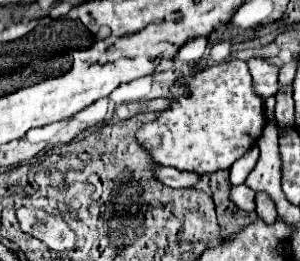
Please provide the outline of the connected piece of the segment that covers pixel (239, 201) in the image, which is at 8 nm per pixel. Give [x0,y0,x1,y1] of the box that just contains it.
[230,185,256,211]

